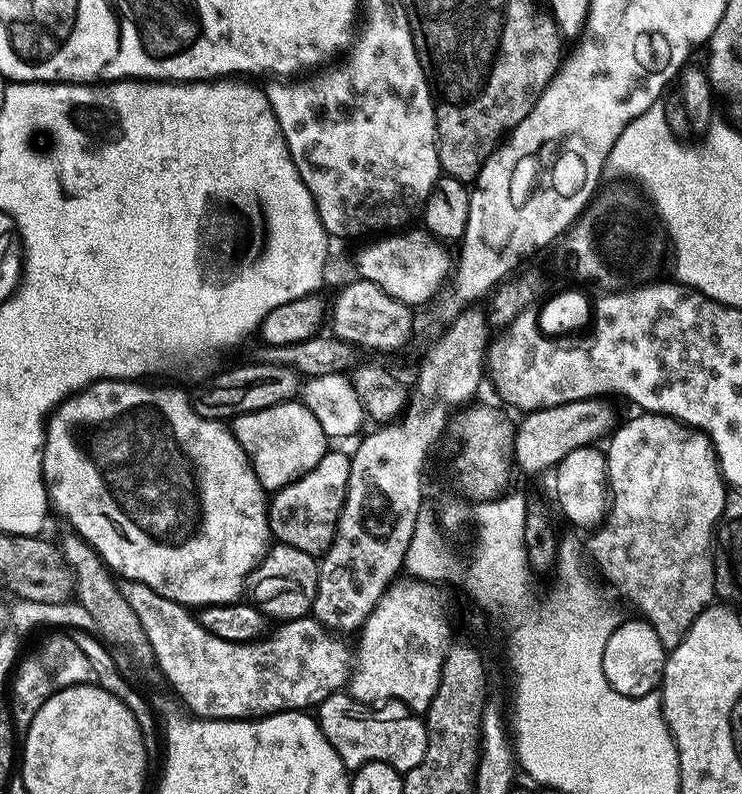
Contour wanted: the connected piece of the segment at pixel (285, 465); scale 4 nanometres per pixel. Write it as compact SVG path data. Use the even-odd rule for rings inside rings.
M285 402L266 410L233 415L230 431L247 454L258 482L269 493L285 488L290 482L314 470L314 466L318 466L318 462L322 462L330 450L329 436L303 402Z

